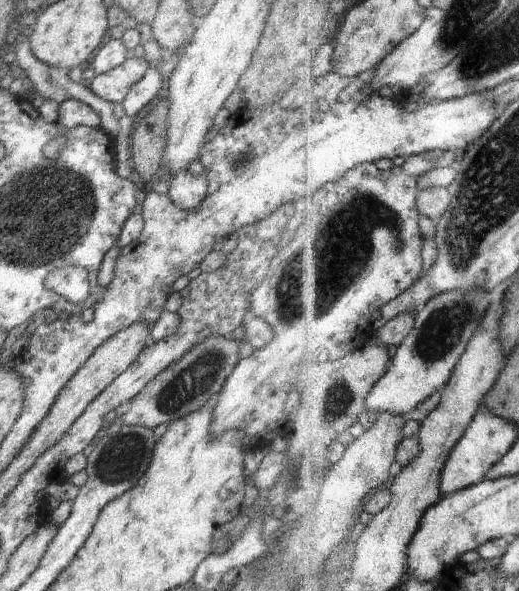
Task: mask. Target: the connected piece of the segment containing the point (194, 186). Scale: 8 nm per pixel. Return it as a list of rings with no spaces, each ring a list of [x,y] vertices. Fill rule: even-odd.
[[[187,171],[173,175],[168,183],[168,198],[181,211],[193,211],[200,208],[208,194],[208,181],[205,173],[192,176]]]

